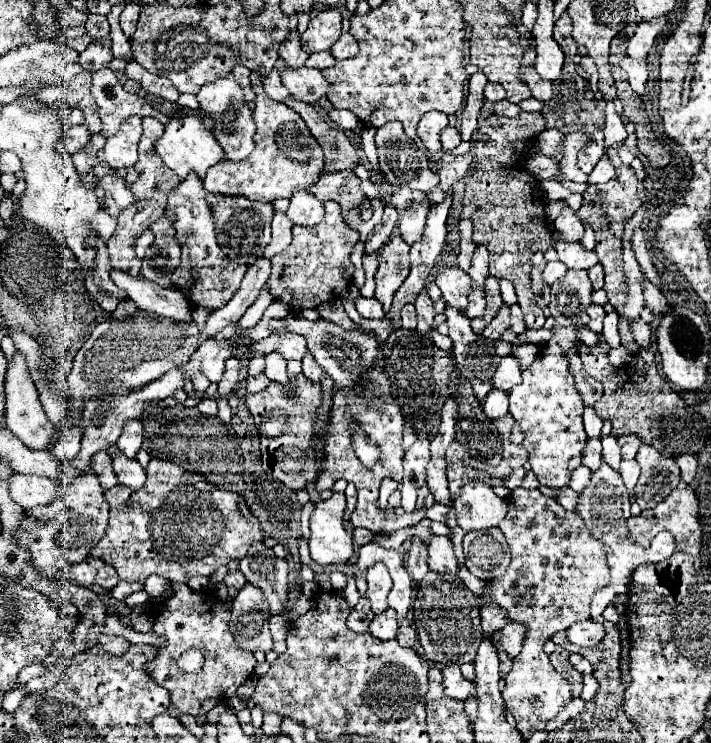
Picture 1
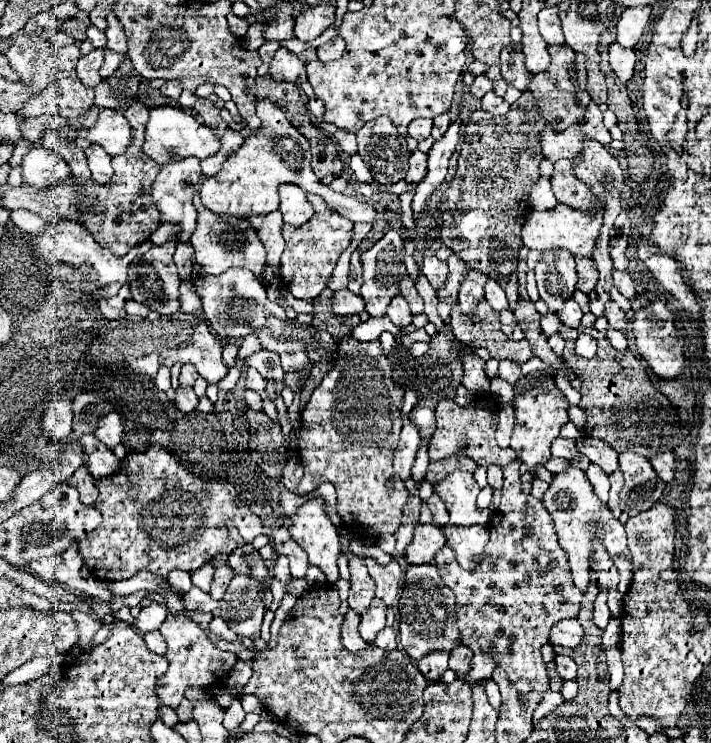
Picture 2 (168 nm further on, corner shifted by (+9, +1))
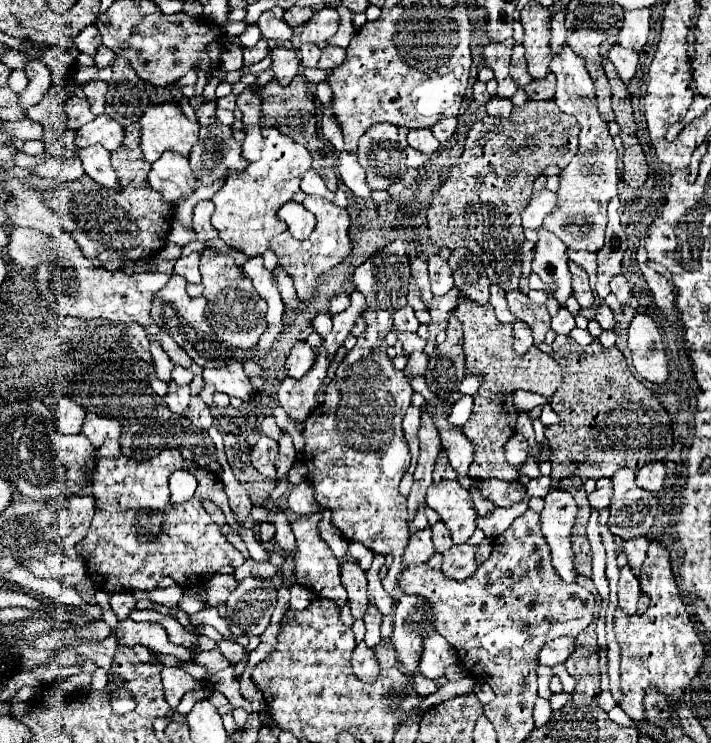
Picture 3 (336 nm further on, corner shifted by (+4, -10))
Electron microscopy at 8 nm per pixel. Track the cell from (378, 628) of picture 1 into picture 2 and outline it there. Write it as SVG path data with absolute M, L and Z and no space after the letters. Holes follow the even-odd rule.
M373 599L371 607L361 615L361 625L359 625L359 633L361 637L371 643L375 641L377 633L385 627L385 605L379 599Z

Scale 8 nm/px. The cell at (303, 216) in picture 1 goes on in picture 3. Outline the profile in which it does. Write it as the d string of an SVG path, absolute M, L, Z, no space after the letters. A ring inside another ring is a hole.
M286 202L280 210L278 210L278 218L284 220L288 224L290 234L296 240L304 240L310 236L310 232L314 230L314 216L298 202Z

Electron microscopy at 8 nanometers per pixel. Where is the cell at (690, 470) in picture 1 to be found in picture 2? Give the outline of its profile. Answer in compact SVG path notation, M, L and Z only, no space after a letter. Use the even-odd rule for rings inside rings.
M659 453L659 455L651 457L651 463L653 463L653 469L657 471L657 475L665 483L673 481L673 477L675 477L675 455L673 453Z

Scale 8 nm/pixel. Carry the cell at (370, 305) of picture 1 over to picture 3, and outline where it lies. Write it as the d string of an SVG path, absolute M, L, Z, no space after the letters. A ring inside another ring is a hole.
M336 294L330 298L330 306L328 306L328 312L330 314L338 314L342 310L346 310L350 306L350 296L348 294Z

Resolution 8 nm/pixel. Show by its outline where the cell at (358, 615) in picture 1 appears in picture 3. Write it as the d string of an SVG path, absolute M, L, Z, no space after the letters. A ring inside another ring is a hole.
M364 642L358 644L352 654L352 668L354 668L354 674L362 682L368 682L368 684L372 684L372 680L376 680L376 676L380 672L378 660L376 660L372 648L368 648Z

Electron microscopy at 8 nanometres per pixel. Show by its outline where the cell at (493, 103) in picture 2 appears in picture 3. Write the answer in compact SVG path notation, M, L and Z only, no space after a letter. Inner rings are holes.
M492 96L486 104L486 110L490 116L498 116L498 118L508 118L512 112L512 102L504 100L500 96Z

